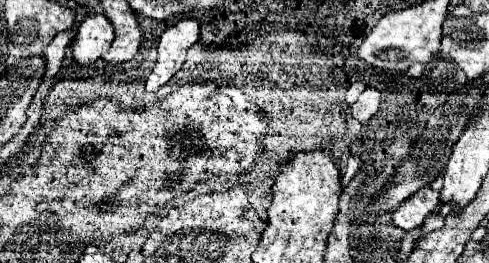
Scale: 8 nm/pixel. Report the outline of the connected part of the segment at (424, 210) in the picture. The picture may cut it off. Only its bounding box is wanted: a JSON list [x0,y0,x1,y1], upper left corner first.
[392,187,440,231]

